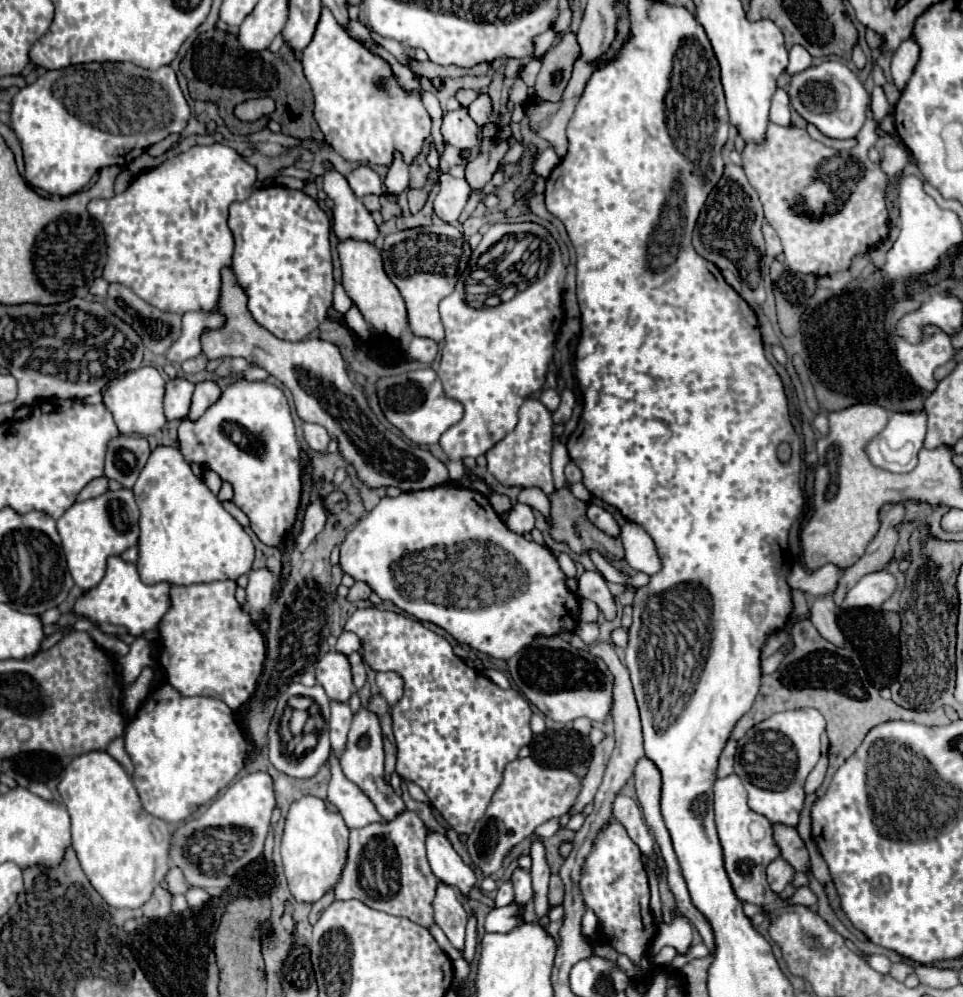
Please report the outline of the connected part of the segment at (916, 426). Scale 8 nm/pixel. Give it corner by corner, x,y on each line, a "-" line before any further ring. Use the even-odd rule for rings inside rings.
909,411
909,413
893,413
889,417
887,427
867,445
867,453
873,465
893,471
893,473
907,473
917,465
917,453
923,447
927,431
927,413
921,411

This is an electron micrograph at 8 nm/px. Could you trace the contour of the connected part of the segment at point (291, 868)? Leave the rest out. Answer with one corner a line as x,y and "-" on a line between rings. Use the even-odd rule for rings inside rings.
301,797
295,801
285,819
285,833
281,843
281,857
289,891
299,903
315,903
337,885
347,859
349,827
339,811
333,811
327,801
319,797

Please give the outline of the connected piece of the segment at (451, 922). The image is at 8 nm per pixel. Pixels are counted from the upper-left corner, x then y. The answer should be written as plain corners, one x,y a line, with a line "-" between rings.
439,883
437,895
433,899
433,909
435,909
435,923
443,929
451,945
457,949
463,949
467,911
461,903
457,889

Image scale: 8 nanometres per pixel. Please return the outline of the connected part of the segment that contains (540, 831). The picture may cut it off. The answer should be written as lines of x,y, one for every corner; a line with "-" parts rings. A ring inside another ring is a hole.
549,819
549,823
543,823
541,827
537,827
537,829
535,829
535,837
547,839
547,837
553,837
559,829
561,829
559,819

